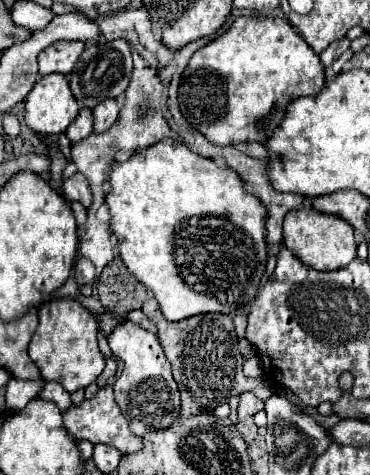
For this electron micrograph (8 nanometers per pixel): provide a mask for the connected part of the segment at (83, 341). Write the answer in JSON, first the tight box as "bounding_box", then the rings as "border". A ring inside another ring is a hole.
{"bounding_box":[30,298,104,394],"border":[[[56,298],[38,308],[40,326],[30,342],[30,358],[40,368],[44,380],[60,382],[70,394],[90,386],[104,370],[104,356],[96,340],[94,316],[74,298]]]}

